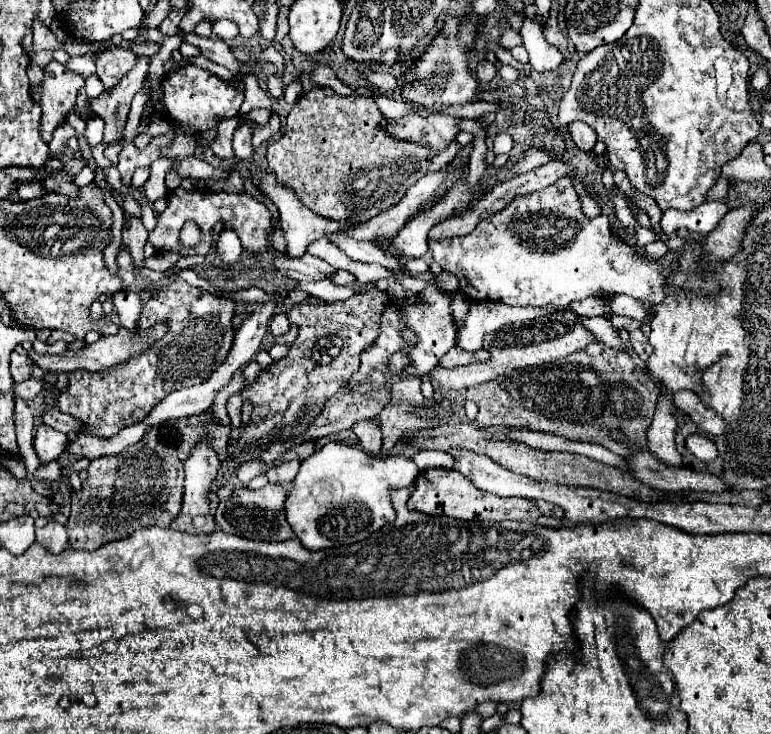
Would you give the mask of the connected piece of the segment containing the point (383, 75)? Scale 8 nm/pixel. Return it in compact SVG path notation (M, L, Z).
M374 69L374 71L364 71L364 77L372 83L372 85L376 85L376 87L380 87L380 89L384 89L384 91L394 91L396 87L398 87L398 81L390 75L390 73L386 73L386 71L378 71L378 69Z

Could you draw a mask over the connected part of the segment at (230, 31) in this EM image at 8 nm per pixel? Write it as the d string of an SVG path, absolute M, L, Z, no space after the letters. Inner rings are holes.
M214 21L212 29L214 29L214 35L218 39L232 39L238 35L238 29L232 21Z

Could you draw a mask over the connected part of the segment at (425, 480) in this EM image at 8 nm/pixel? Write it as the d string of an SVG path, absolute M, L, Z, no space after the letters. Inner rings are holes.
M424 469L418 473L416 483L414 483L414 493L408 499L408 507L412 511L420 511L426 515L446 515L452 519L464 519L464 521L472 521L472 519L488 519L488 521L534 521L538 519L542 513L538 511L538 507L530 501L530 499L506 499L506 497L498 497L486 491L480 491L472 485L472 481L468 481L466 475L454 471L454 469Z

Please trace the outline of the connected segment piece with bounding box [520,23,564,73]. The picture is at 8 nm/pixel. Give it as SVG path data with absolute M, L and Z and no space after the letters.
M524 23L520 29L520 35L524 39L524 47L530 55L530 65L542 73L542 71L554 71L564 63L564 55L558 51L558 47L544 41L540 23Z

